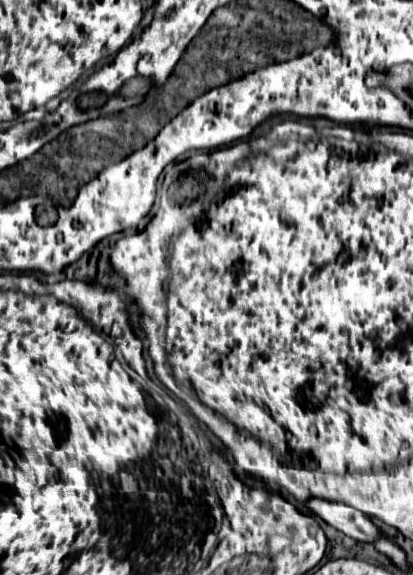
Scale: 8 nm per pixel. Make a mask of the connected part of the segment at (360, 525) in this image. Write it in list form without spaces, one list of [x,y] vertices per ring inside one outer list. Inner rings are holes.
[[[308,499],[306,507],[318,515],[322,521],[326,521],[328,525],[336,527],[338,531],[342,531],[344,535],[356,539],[356,541],[364,541],[364,543],[372,543],[378,535],[382,535],[374,523],[360,511],[356,511],[354,507],[348,507],[344,503],[334,503],[334,501],[322,501],[322,499]]]

